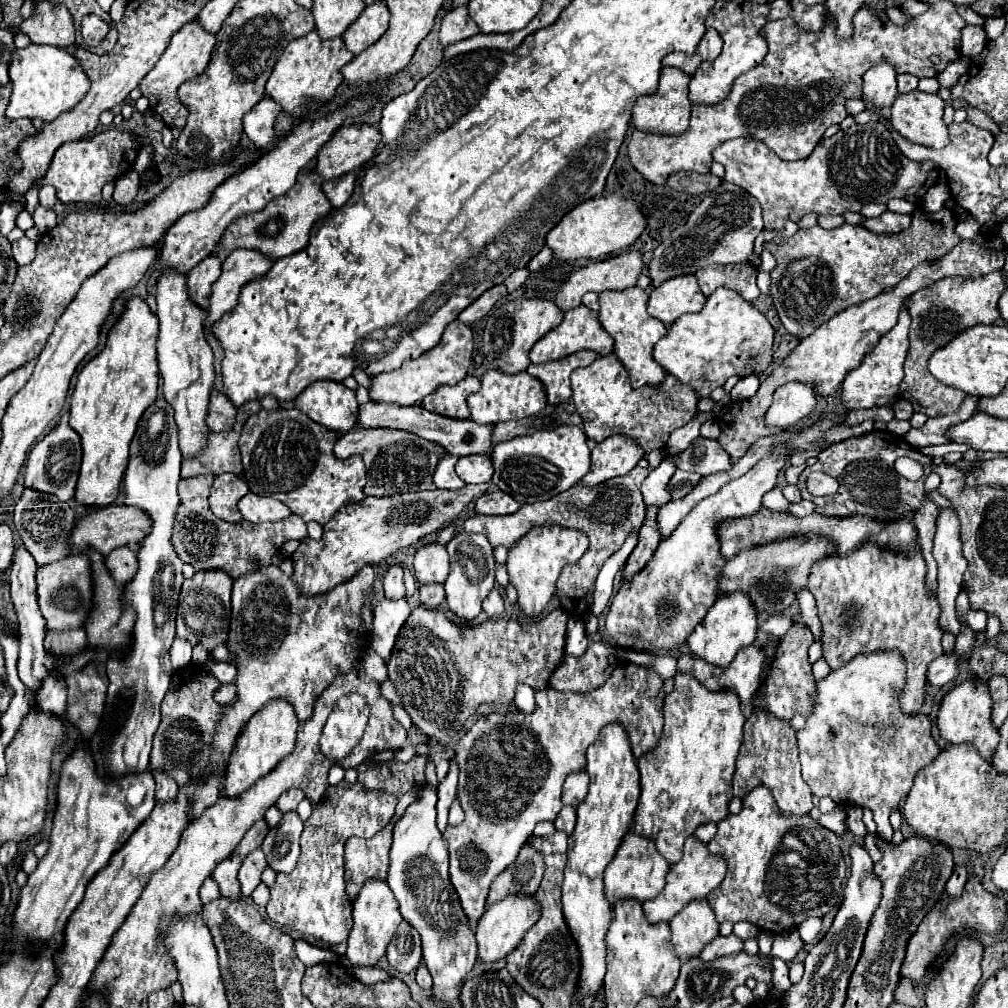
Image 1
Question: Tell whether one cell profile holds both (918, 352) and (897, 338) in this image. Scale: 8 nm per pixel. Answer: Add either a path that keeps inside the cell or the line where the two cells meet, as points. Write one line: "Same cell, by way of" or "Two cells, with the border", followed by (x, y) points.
Two cells, with the border (898, 398), (898, 395), (900, 394), (900, 385), (904, 378), (904, 363), (909, 349), (908, 337), (910, 335), (911, 319), (906, 305)

